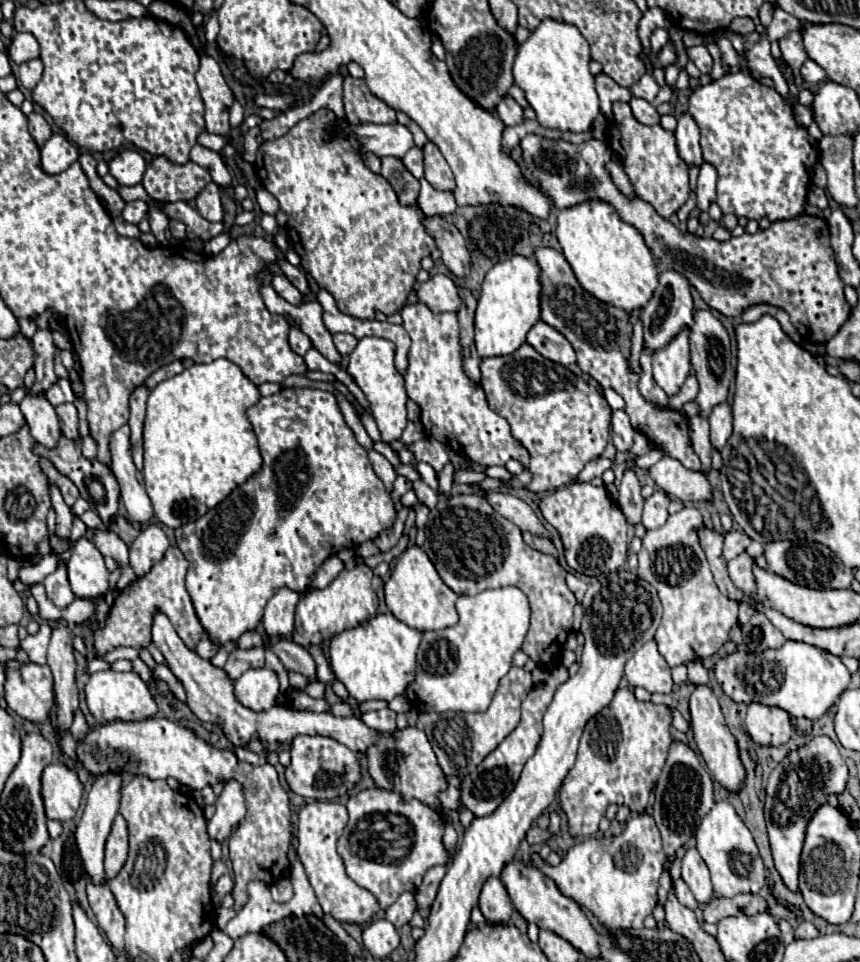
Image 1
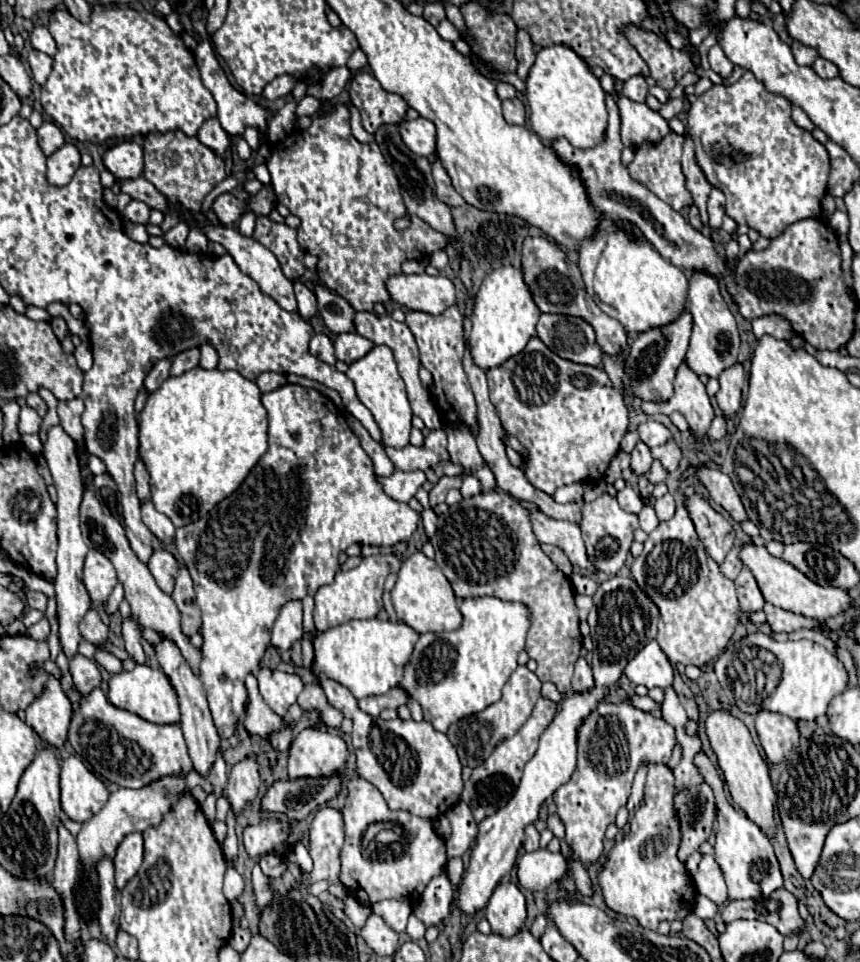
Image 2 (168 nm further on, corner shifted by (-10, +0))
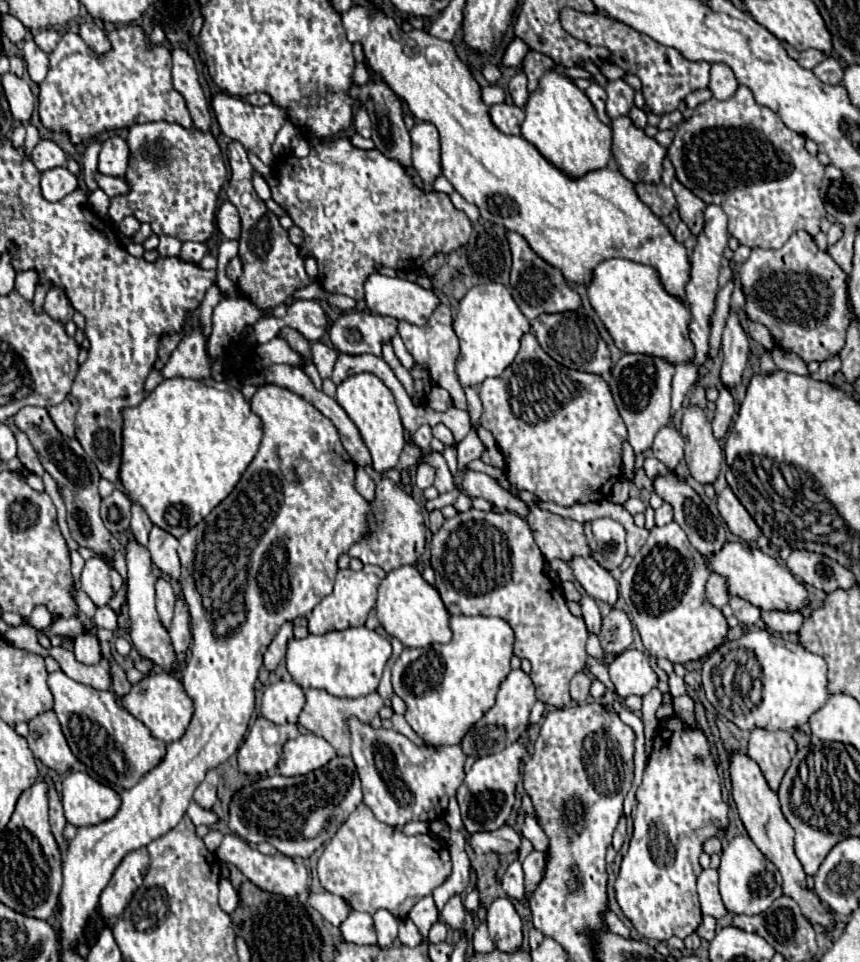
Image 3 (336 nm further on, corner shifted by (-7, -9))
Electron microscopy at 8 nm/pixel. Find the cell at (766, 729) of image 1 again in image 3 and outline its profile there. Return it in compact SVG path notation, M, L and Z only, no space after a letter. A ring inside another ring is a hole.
M756 728L750 732L748 756L758 762L768 786L778 790L780 780L796 756L796 742L788 732L770 732Z

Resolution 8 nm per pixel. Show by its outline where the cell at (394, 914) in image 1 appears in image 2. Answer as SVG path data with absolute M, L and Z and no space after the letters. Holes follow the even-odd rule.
M385 899L371 907L393 931L403 933L407 927L407 917L411 915L411 905L397 901L397 899Z

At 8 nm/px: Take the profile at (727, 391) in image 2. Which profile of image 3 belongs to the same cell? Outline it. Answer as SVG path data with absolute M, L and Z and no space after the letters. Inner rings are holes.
M736 282L736 290L732 294L730 302L730 316L722 334L722 352L724 352L724 364L720 370L720 382L728 390L740 384L742 372L748 360L748 334L740 324L738 312L742 312L744 306L744 292L740 288L740 282Z

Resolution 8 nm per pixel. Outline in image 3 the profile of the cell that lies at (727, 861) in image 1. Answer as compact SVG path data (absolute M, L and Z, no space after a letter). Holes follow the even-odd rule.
M736 836L722 850L720 856L720 894L724 906L732 914L760 914L764 912L778 896L782 896L780 876L776 868L768 862L768 858L756 848L756 844L748 836ZM762 874L762 880L760 880Z

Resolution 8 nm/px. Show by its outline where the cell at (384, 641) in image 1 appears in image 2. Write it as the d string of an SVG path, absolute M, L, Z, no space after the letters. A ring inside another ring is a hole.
M379 619L349 621L331 627L329 631L323 631L315 637L315 659L311 671L317 681L333 679L345 685L357 699L383 695L391 687L397 687L401 683L403 667L409 661L417 639L419 635L405 623L391 623Z

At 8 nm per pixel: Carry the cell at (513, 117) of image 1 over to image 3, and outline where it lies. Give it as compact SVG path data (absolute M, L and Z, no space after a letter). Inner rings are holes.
M496 104L490 108L492 124L504 134L520 134L520 126L524 120L524 110L514 104Z

